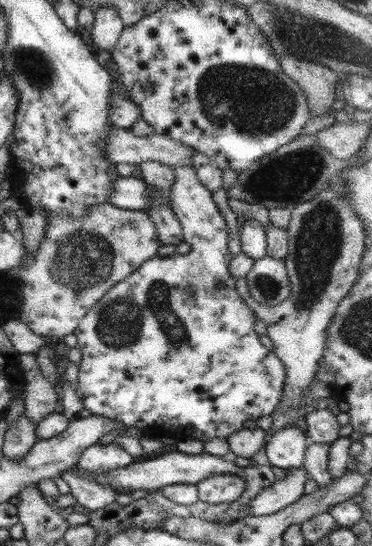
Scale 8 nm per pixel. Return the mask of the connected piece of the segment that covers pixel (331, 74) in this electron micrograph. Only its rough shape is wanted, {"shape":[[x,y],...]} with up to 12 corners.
{"shape":[[280,56],[304,94],[309,119],[333,113],[340,82],[330,68]]}

